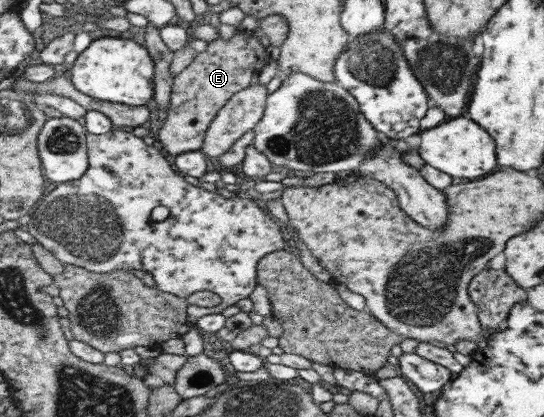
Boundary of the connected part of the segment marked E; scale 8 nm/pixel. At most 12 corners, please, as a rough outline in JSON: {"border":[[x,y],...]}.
{"border":[[238,31],[209,40],[172,77],[157,133],[174,157],[270,60]]}

